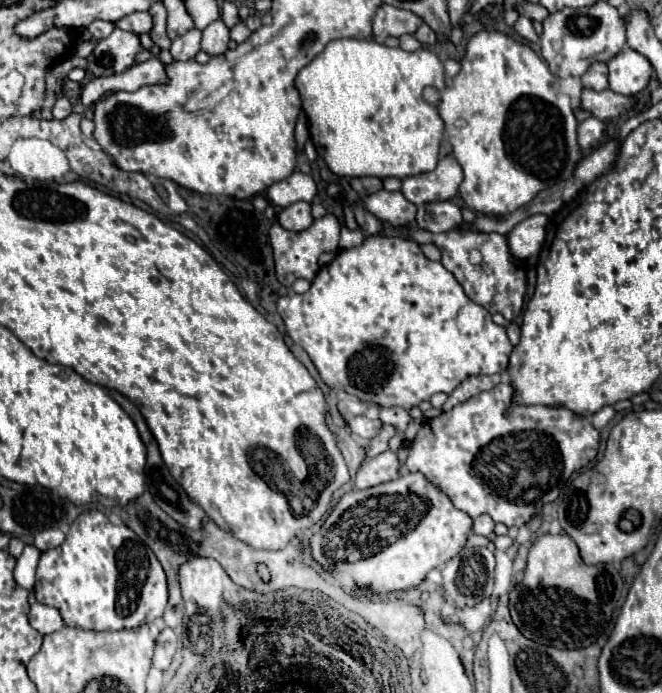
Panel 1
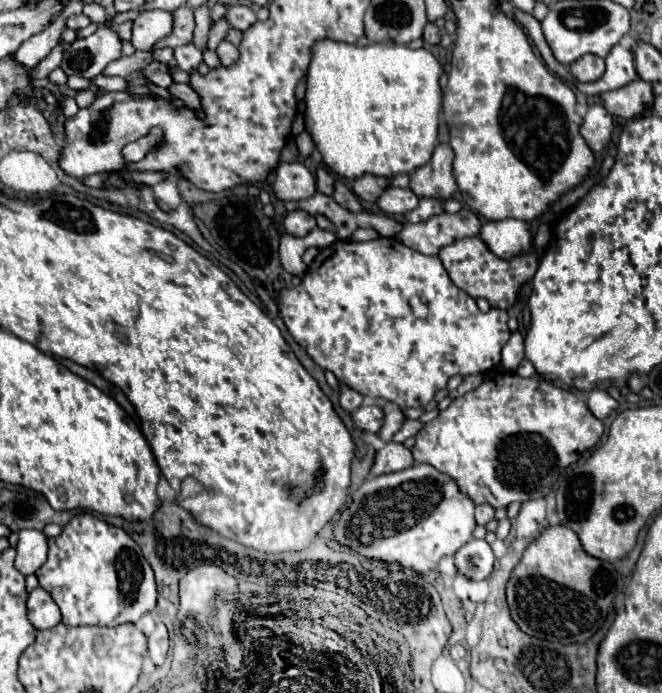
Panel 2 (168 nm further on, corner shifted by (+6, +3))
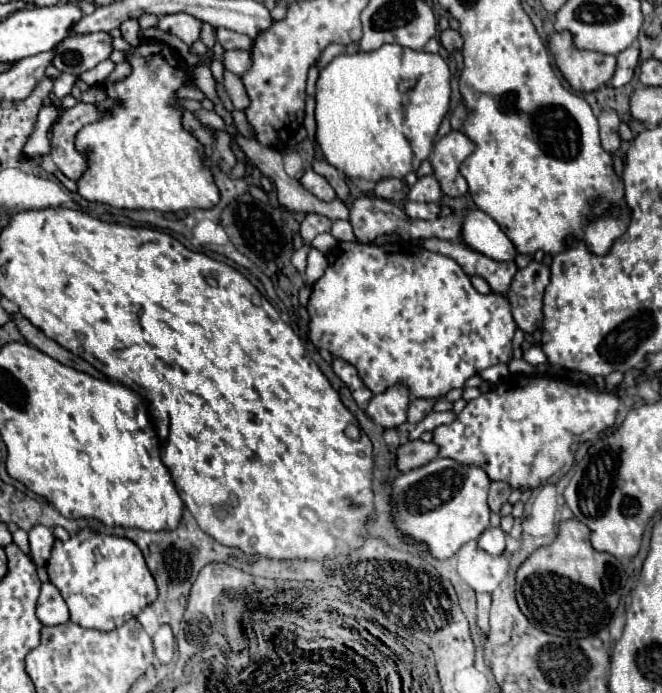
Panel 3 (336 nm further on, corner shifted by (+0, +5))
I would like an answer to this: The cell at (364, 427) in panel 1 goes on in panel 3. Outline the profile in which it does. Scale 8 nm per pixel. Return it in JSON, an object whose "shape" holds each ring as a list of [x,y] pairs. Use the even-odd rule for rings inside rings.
{"shape":[[[395,385],[385,393],[375,395],[367,405],[367,415],[381,427],[399,427],[405,423],[409,391],[405,385]]]}

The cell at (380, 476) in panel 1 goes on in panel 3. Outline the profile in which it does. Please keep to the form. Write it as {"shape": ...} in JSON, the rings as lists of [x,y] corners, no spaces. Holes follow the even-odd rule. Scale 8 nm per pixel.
{"shape":[[[421,439],[405,443],[397,449],[397,469],[399,471],[409,471],[417,469],[437,457],[439,447],[435,443],[425,443]]]}

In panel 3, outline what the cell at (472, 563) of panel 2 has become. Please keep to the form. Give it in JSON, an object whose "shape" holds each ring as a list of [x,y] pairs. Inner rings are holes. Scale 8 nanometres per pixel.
{"shape":[[[489,527],[489,529],[485,529],[485,531],[481,533],[477,545],[479,545],[479,549],[483,549],[485,553],[489,553],[489,555],[493,555],[493,557],[499,557],[499,555],[503,553],[503,549],[505,549],[505,533],[503,533],[499,527],[495,527],[495,529]]]}

